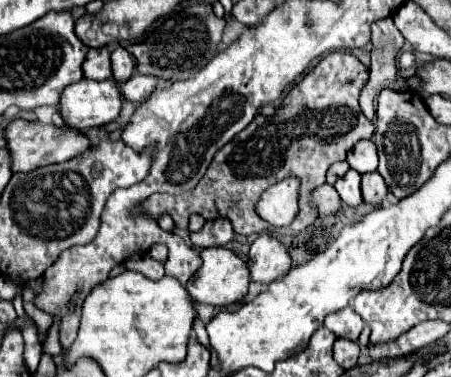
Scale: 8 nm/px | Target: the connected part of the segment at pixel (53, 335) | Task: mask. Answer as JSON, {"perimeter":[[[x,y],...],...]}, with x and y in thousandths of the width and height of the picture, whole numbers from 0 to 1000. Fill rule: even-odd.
{"perimeter":[[[120,841],[118,857],[106,875],[106,894],[93,920],[93,934],[113,944],[135,939],[140,928],[131,905],[131,859],[131,841]]]}

